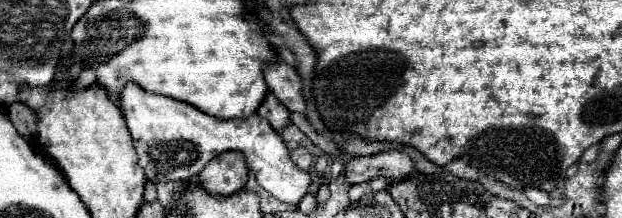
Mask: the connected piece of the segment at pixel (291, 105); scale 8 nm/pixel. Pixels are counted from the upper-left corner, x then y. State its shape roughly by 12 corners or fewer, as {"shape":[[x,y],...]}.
{"shape":[[283,61],[265,67],[265,81],[289,111],[307,113],[301,77]]}

